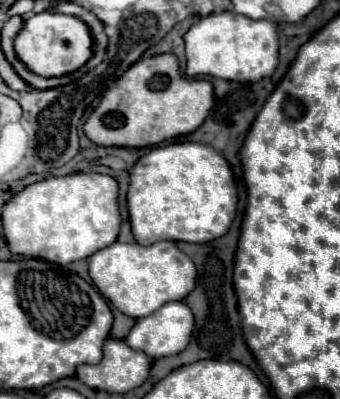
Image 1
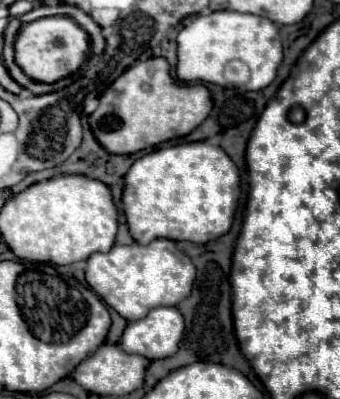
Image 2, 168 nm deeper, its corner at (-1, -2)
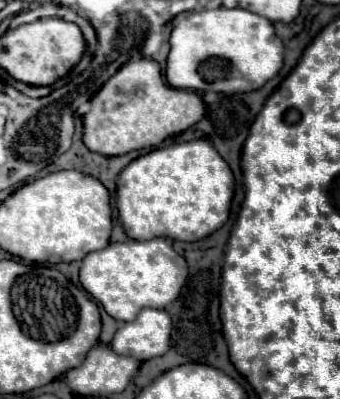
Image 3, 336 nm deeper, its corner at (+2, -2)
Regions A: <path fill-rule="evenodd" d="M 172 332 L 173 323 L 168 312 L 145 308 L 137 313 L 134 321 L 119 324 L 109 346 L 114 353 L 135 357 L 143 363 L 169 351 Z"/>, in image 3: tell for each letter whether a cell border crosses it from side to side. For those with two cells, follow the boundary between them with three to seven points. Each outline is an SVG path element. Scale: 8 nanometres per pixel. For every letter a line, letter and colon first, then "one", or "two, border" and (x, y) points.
A: one

